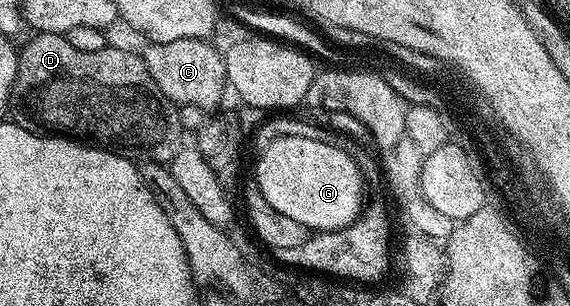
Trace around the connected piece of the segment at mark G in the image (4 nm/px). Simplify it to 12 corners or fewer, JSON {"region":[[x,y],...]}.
{"region":[[307,138],[259,153],[262,198],[317,233],[355,222],[351,154]]}

